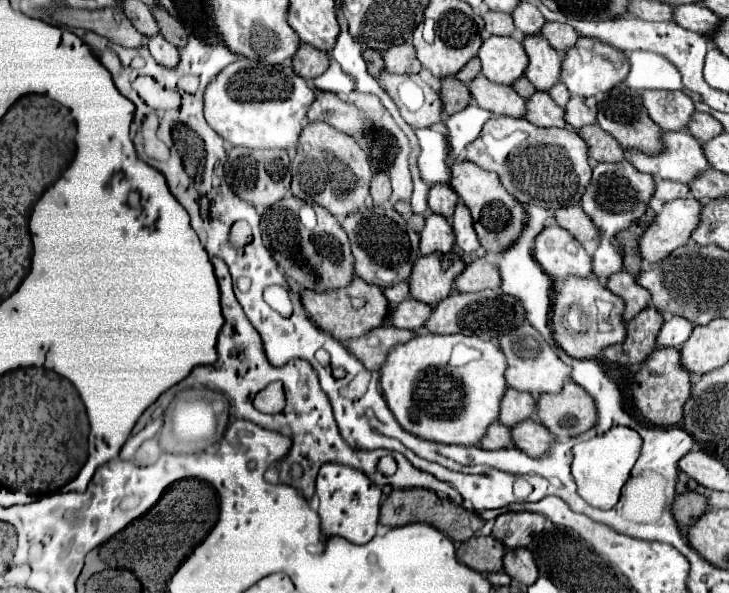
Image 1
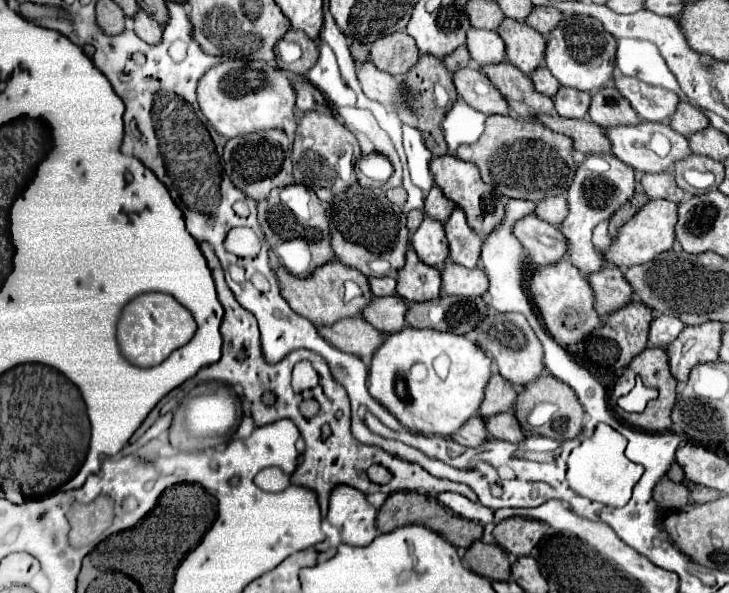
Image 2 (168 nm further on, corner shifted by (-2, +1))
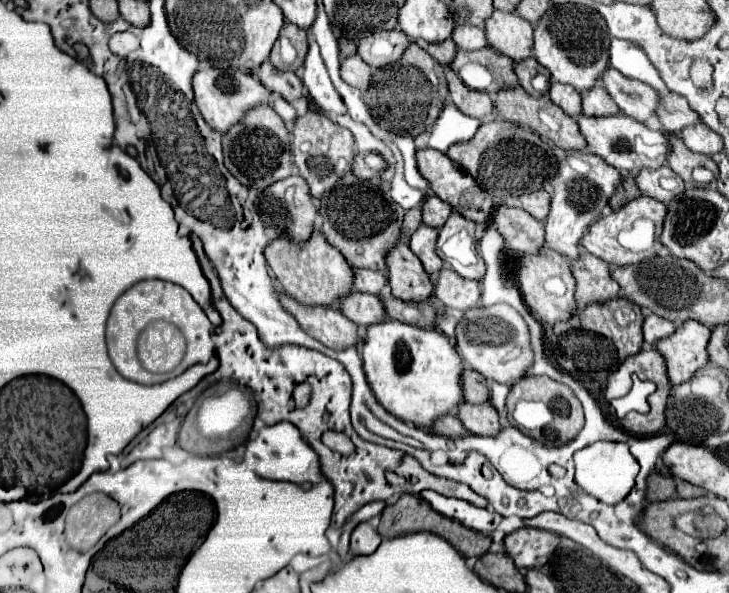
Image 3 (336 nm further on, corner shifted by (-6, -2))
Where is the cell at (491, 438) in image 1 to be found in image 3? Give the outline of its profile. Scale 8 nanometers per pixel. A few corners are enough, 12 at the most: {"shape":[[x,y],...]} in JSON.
{"shape":[[445,414],[429,426],[447,438],[465,436],[467,430],[453,414]]}

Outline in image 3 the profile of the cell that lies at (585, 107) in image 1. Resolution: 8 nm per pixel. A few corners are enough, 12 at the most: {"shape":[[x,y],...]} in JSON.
{"shape":[[553,82],[549,96],[565,114],[581,114],[581,96],[573,86]]}

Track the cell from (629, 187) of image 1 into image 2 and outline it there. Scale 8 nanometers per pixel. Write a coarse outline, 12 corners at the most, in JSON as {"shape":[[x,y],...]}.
{"shape":[[589,155],[569,187],[561,231],[569,261],[605,265],[593,229],[635,195],[637,175],[615,155]]}

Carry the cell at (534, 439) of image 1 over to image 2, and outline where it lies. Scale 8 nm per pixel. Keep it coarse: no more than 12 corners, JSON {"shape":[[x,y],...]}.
{"shape":[[513,411],[487,419],[491,437],[521,443],[527,437]]}

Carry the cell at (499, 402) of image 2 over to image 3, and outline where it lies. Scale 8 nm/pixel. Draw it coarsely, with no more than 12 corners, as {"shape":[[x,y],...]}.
{"shape":[[471,368],[463,370],[463,400],[489,400],[485,378]]}

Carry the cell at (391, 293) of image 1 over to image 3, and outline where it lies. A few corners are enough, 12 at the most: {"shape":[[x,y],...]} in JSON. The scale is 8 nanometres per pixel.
{"shape":[[353,270],[353,288],[357,292],[379,294],[387,284],[381,272]]}

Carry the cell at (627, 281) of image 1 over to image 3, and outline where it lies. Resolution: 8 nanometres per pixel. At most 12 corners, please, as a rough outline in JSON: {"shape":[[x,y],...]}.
{"shape":[[571,260],[579,308],[619,296],[607,262]]}

